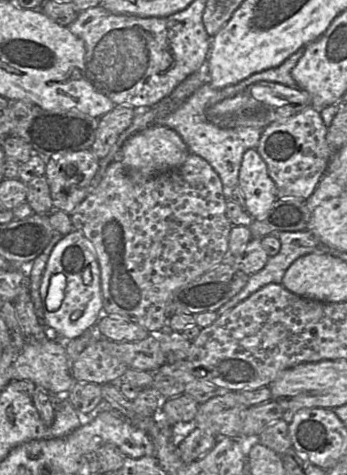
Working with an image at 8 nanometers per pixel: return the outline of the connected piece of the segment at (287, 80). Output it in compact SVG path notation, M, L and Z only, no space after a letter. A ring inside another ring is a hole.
M306 46L301 47L297 52L292 54L281 65L254 73L238 84L230 85L222 89L216 89L209 83L203 84L198 88L177 110L170 113L164 118L156 120L155 109L136 110L135 116L130 126L124 130L113 146L122 147L123 143L134 133L139 132L149 126L165 126L176 131L188 146L190 153L195 154L206 160L219 175L223 195L227 201L233 202L233 190L238 185L239 170L244 153L248 149L256 149L258 146L262 130L253 127L238 127L233 129L223 129L210 123L205 115L205 111L211 105L218 103L226 98L235 96L244 91L250 85L261 82L276 82L289 87L297 87L291 72L297 65L299 59L305 53Z

